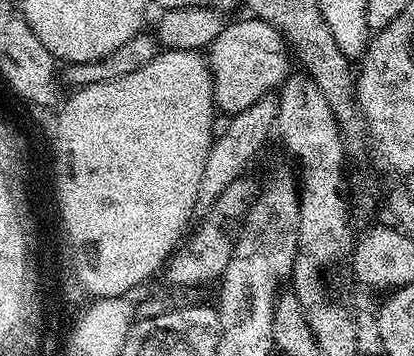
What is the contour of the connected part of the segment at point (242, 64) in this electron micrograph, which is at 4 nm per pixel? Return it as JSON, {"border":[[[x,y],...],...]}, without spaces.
{"border":[[[246,18],[228,22],[205,55],[215,80],[215,102],[224,115],[233,116],[241,109],[249,109],[249,105],[282,87],[293,70],[293,59],[282,33],[265,21]]]}

